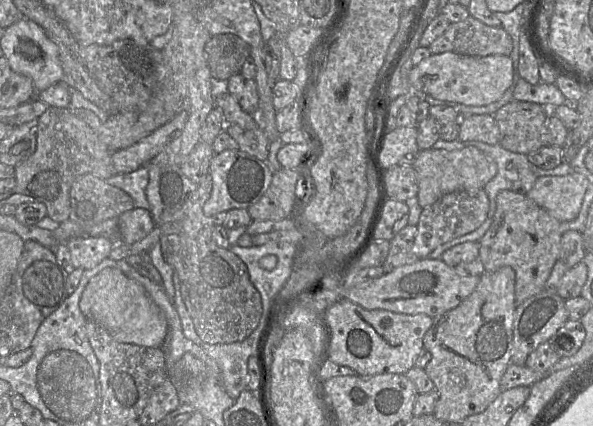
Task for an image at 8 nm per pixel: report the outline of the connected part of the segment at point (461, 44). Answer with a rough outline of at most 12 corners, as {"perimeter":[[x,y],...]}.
{"perimeter":[[473,16],[451,23],[431,54],[510,56],[501,27]]}

